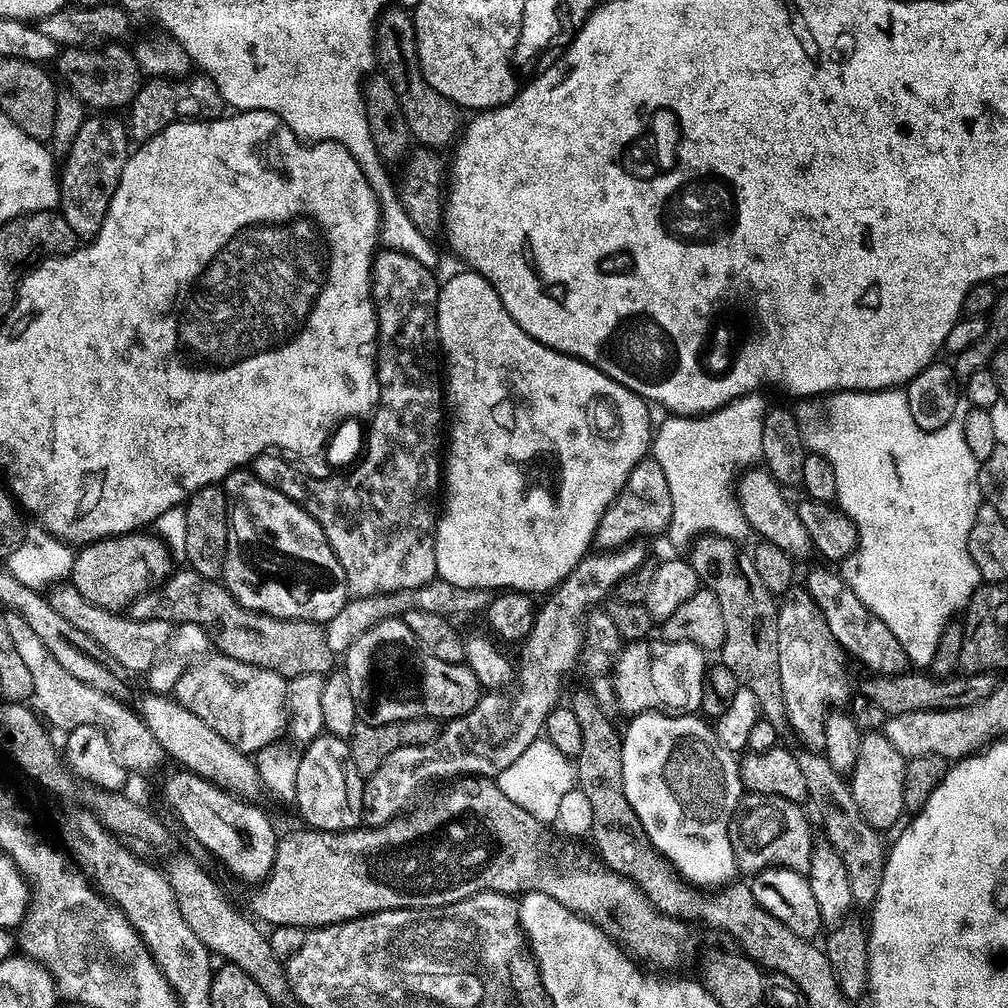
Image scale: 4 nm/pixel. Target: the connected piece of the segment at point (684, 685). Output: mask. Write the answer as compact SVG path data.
M659 638L627 643L616 662L616 698L627 715L662 711L691 715L700 709L702 686L708 669L707 655L693 643L667 643Z

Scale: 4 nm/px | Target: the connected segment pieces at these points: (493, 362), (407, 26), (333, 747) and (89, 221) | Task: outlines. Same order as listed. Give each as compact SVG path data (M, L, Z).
M463 271L440 284L440 297L436 303L438 344L446 361L446 416L449 421L452 419L452 425L446 428L446 459L442 464L442 492L448 497L445 500L443 497L442 511L436 522L436 574L445 585L452 588L547 593L568 576L583 556L588 555L596 539L596 527L602 514L620 492L630 470L649 455L654 439L654 420L652 424L652 416L648 413L650 404L637 392L614 382L614 378L602 370L576 356L554 350L526 334L526 330L522 330L522 326L510 318L506 306L502 306L502 298L498 298L487 278L478 272Z
M399 6L389 7L381 12L376 24L376 62L379 71L387 76L398 94L398 102L402 106L402 112L406 114L406 120L412 131L412 139L417 145L428 150L444 150L444 147L455 145L462 132L462 120L460 124L461 109L450 98L438 94L420 69L418 58L418 42L416 41L416 21L405 9Z
M321 734L314 738L299 753L298 786L294 808L300 811L309 829L318 832L347 832L353 828L361 827L364 815L362 814L362 794L364 793L365 777L358 774L354 766L351 743L343 736L329 736Z
M92 114L82 122L82 130L78 130L78 138L74 138L74 146L68 151L66 163L68 173L63 173L60 186L60 202L58 211L66 218L70 230L74 230L77 241L87 242L102 230L102 222L106 222L106 214L110 210L110 202L118 190L118 182L122 178L122 170L130 155L129 125L119 120L116 114Z

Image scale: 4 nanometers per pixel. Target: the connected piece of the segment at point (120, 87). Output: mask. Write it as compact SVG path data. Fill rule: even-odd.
M109 44L107 48L64 48L54 61L54 72L61 81L65 80L67 87L82 103L92 110L120 110L123 106L131 105L142 85L142 73L135 55L128 52L120 44Z

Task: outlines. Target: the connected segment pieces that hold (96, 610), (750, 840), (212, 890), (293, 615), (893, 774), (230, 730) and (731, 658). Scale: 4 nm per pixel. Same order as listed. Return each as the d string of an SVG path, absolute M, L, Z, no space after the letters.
M61 582L51 589L50 599L54 610L58 610L59 616L66 618L76 629L82 630L86 638L94 638L98 646L102 646L104 656L113 665L119 666L125 673L140 672L147 674L156 663L158 657L172 643L174 625L161 620L131 620L127 614L111 612L102 606L94 606L94 602L86 602L82 594L71 582Z
M748 794L732 815L730 842L734 846L734 858L741 873L755 874L764 868L789 868L807 874L812 861L812 828L808 816L799 804L781 796Z
M190 860L178 861L166 875L174 890L178 910L182 910L182 918L186 918L186 926L190 926L194 934L198 934L213 957L220 959L221 956L221 961L246 970L246 974L250 974L250 978L254 978L258 986L262 986L262 990L272 1001L280 1002L284 995L289 995L285 965L276 957L274 950L270 950L267 935L263 931L260 933L261 925L243 911L240 913L228 901L227 894L216 885L214 877Z
M237 470L225 476L222 487L228 494L230 515L228 517L228 549L224 563L222 583L234 594L234 598L242 606L255 612L265 612L268 616L277 616L287 620L311 620L327 622L342 610L342 606L350 598L346 570L342 570L342 562L328 545L322 526L313 516L300 508L286 494L274 490L269 484L255 479L248 470Z
M865 731L858 746L858 762L852 767L850 783L854 802L866 818L871 828L885 830L892 828L899 822L900 816L905 815L902 802L902 786L904 785L904 765L906 757L894 746L890 738L884 736L883 731Z
M218 654L203 664L196 664L186 674L182 674L182 678L178 678L175 686L174 698L179 704L186 706L186 710L190 710L190 714L198 714L198 718L202 718L202 722L206 722L206 726L210 726L210 730L222 734L222 738L226 738L226 742L230 742L230 746L234 746L245 754L255 754L261 748L273 743L279 737L276 736L279 732L285 731L287 686L288 680L285 677L274 674L270 670L255 668L246 662L238 662L231 660L229 656Z
M701 533L691 543L690 549L692 548L692 550L688 554L688 561L701 585L715 594L722 611L726 636L723 639L723 646L718 652L720 662L734 674L734 678L738 679L741 687L747 688L754 694L754 698L758 698L763 719L780 722L786 717L786 702L784 701L778 657L779 605L775 595L763 585L758 570L754 569L751 555L747 551L737 550L736 547L738 547L737 543L728 537Z

